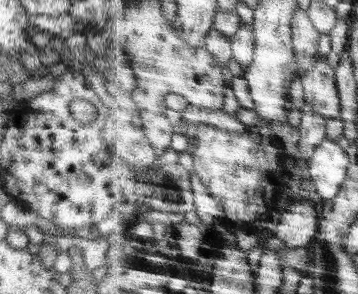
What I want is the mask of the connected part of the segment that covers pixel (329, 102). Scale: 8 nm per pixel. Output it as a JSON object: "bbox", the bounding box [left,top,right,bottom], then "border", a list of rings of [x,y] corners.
{"bbox":[302,58,342,118],"border":[[[320,58],[314,69],[302,76],[306,104],[318,109],[326,118],[340,117],[342,100],[340,97],[337,68],[325,58]]]}

